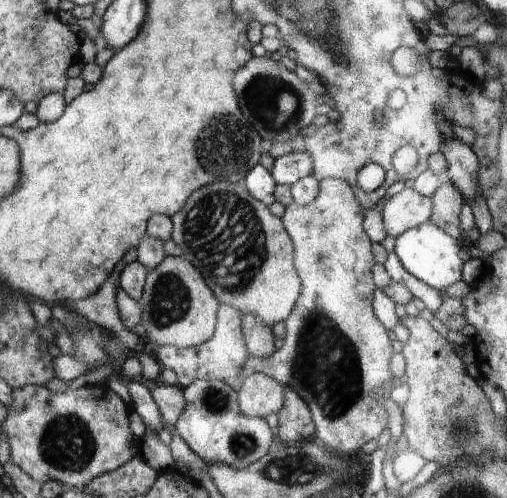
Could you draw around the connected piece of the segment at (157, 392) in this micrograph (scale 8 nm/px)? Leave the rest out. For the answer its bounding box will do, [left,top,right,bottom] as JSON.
[150,381,185,427]

